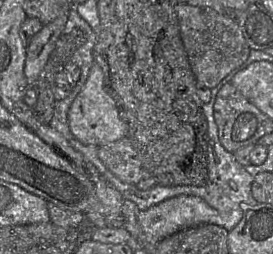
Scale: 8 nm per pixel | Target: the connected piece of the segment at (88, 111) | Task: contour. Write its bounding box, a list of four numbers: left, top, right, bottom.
[68,63,127,146]

